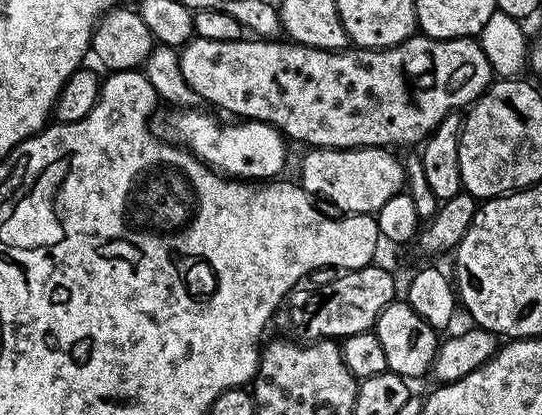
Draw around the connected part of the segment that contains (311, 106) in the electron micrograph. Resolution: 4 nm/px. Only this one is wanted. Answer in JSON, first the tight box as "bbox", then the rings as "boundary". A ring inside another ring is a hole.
{"bbox":[180,37,495,149],"boundary":[[[194,37],[180,48],[181,68],[187,85],[196,93],[198,100],[210,103],[208,106],[222,107],[226,116],[236,117],[241,121],[256,121],[258,123],[270,123],[277,128],[282,135],[290,140],[298,139],[306,143],[306,148],[315,147],[384,147],[386,149],[398,149],[397,147],[409,147],[412,143],[424,144],[439,124],[454,113],[468,108],[480,95],[485,94],[490,83],[494,82],[495,74],[492,65],[488,63],[487,55],[481,48],[476,38],[468,39],[431,39],[428,37],[414,37],[403,41],[394,47],[375,49],[374,47],[350,46],[344,51],[324,51],[323,49],[311,49],[292,41],[270,41],[268,38],[242,37],[235,41],[207,41],[200,37]]]}

